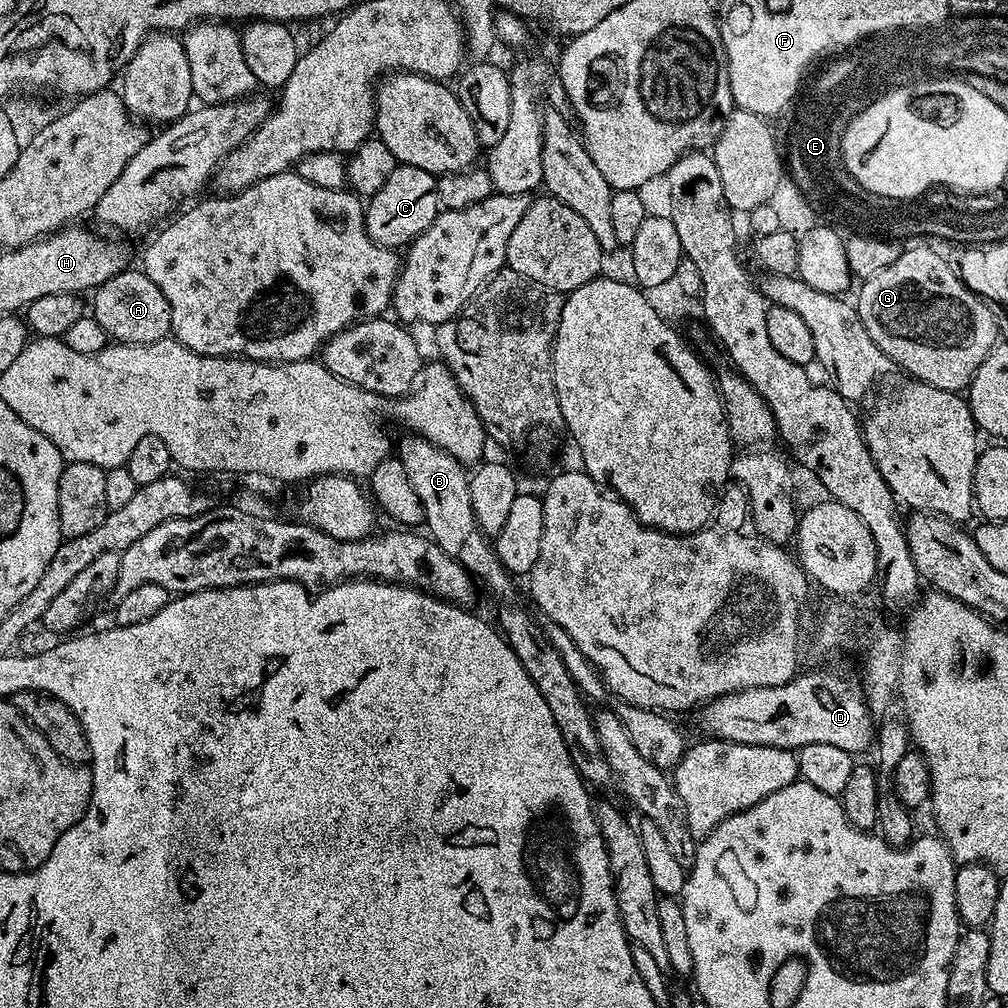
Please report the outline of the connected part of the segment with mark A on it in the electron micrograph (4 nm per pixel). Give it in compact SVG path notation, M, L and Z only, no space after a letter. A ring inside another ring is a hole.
M125 270L99 284L90 296L90 315L117 344L149 344L165 339L172 331L170 302L150 282L143 270Z

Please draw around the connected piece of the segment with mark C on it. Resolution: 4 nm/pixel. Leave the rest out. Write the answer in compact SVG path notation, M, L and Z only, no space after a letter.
M402 164L395 168L386 178L386 184L373 196L367 197L364 210L364 225L368 231L368 237L379 244L381 248L391 248L393 250L403 249L412 243L412 239L418 234L425 232L434 222L434 218L440 215L440 199L436 193L437 177L426 170L418 170L418 166Z

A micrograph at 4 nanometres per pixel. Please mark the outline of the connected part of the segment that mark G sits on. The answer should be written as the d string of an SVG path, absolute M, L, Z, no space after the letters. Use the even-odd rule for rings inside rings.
M907 248L901 251L900 256L894 261L890 262L890 266L886 266L886 270L878 270L878 274L874 274L874 278L863 281L859 285L860 297L854 300L854 307L856 313L862 318L862 326L866 326L866 334L870 334L870 338L874 338L874 342L878 346L878 350L882 350L892 359L893 365L897 369L901 368L904 372L909 372L913 381L921 384L929 384L938 390L946 390L947 392L955 392L957 394L963 393L968 385L972 383L974 374L978 370L978 366L982 366L982 362L986 358L986 354L990 354L990 350L996 347L998 343L998 325L996 317L992 314L992 309L981 297L964 284L960 279L957 269L952 268L939 256L936 252L931 252L928 248Z

